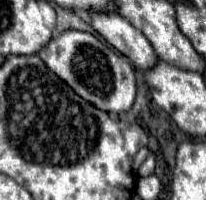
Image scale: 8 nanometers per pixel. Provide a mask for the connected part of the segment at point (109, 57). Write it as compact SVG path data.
M67 30L55 36L39 52L39 58L43 58L47 68L55 72L63 82L67 82L67 86L71 86L75 94L91 102L95 108L109 114L121 114L131 110L137 94L135 68L127 56L117 54L107 42L101 42L97 36L79 30Z

